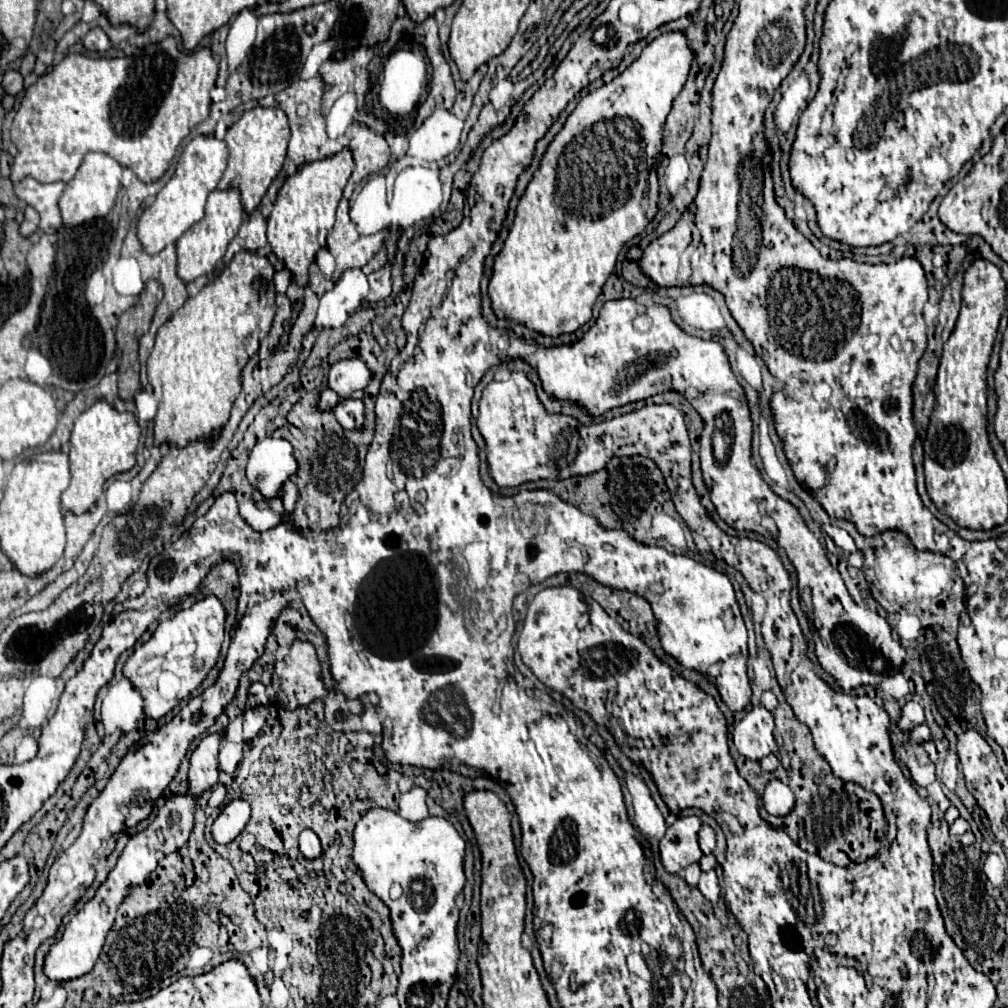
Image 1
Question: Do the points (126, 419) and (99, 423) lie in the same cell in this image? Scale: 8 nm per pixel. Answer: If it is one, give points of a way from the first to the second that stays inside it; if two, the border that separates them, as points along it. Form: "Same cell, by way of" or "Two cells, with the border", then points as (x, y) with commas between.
Same cell, by way of (113, 420)

